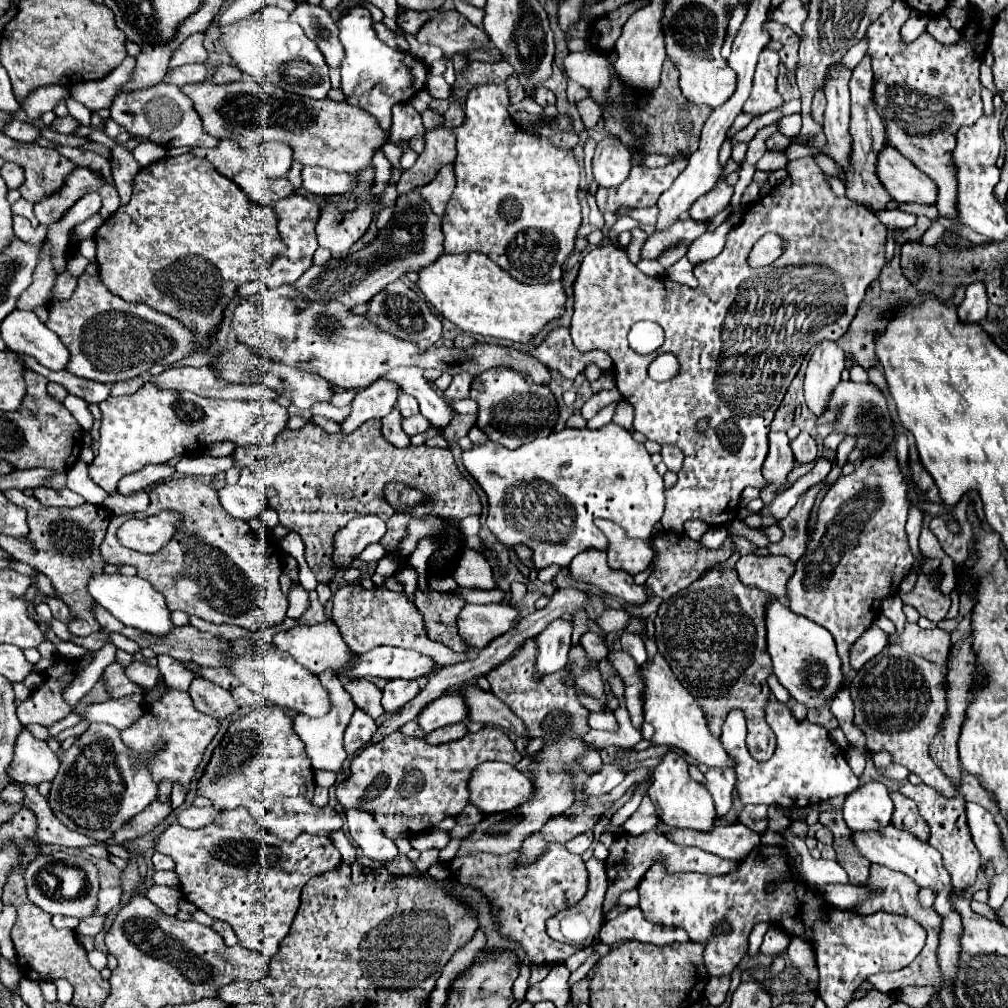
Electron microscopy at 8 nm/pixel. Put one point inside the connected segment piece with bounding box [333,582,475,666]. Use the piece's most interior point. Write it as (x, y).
(367, 618)

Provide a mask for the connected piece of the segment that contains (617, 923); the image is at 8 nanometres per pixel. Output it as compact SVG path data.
M639 906L627 908L617 918L605 922L600 930L601 942L611 945L625 940L639 940L651 944L687 942L687 934L681 928L663 928L643 918Z

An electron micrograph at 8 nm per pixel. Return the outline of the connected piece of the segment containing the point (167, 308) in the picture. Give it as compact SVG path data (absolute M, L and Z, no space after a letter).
M183 154L183 156L175 156L175 158L161 158L149 166L145 166L137 178L135 178L135 184L133 184L133 194L131 194L131 200L129 204L125 206L119 206L119 210L115 214L111 214L101 226L99 230L95 232L95 238L101 238L105 242L97 242L97 262L99 262L99 276L103 280L103 284L113 292L117 294L119 298L127 300L127 302L133 302L133 304L147 304L149 308L161 312L161 314L167 314L175 320L179 320L185 328L189 328L193 334L199 336L197 346L199 350L195 352L201 352L203 348L207 348L213 340L213 334L217 332L221 320L223 320L223 312L227 310L229 302L237 296L237 288L245 282L251 282L251 280L257 280L257 268L259 266L269 266L271 260L275 256L279 256L279 252L283 250L283 242L279 240L279 232L277 232L277 214L271 212L271 206L261 206L261 204L255 204L251 200L247 200L247 196L241 192L241 188L221 176L219 172L215 172L215 168L203 160L203 158L197 158L193 154Z

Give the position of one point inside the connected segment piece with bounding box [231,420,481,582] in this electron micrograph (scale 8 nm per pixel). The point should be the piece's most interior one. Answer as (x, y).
(317, 482)

